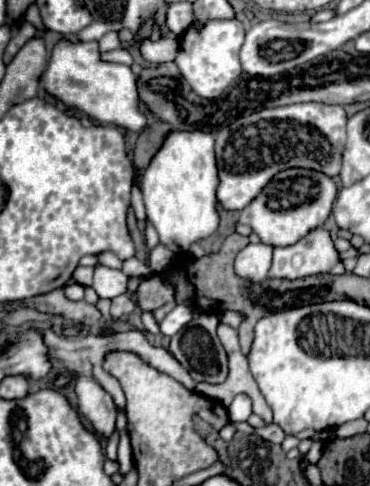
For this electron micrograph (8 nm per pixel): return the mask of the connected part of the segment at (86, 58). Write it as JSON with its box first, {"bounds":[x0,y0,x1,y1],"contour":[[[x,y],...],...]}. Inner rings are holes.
{"bounds":[43,39,147,131],"contour":[[[61,39],[53,49],[43,83],[49,95],[59,97],[67,107],[77,107],[99,123],[113,123],[129,131],[141,131],[147,125],[147,115],[139,107],[135,73],[127,65],[103,63],[97,41],[71,43]]]}

